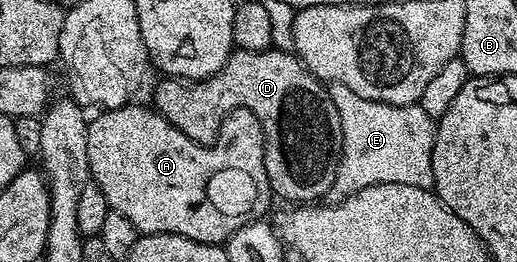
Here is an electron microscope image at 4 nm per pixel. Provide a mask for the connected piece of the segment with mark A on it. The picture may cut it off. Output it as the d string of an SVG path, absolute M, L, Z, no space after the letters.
M127 104L117 107L115 110L104 110L95 113L93 115L95 118L91 117L89 119L86 127L86 135L88 136L88 168L90 169L92 181L98 185L100 192L104 192L104 200L108 200L111 211L124 216L124 220L132 220L132 224L138 229L139 235L175 234L176 236L184 236L188 240L196 240L197 242L222 244L225 243L226 239L233 236L237 230L244 228L250 222L259 221L265 215L262 213L270 206L272 191L270 189L266 165L264 164L266 137L264 136L264 128L260 124L256 112L252 112L248 108L236 108L232 112L228 112L228 116L220 124L218 138L213 144L199 146L198 143L193 142L188 136L184 136L184 132L176 129L163 114L158 113L157 109L151 108L149 105L147 105L148 107L134 105Z

